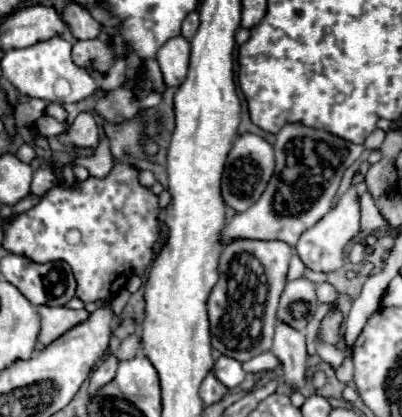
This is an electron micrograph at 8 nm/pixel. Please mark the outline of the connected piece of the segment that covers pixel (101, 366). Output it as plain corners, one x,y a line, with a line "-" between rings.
108,354
106,360
98,362
98,366
90,374
90,392
92,394
98,392
98,388
102,388
104,384
108,384
114,378
116,366
118,366
118,358
112,356
112,354

